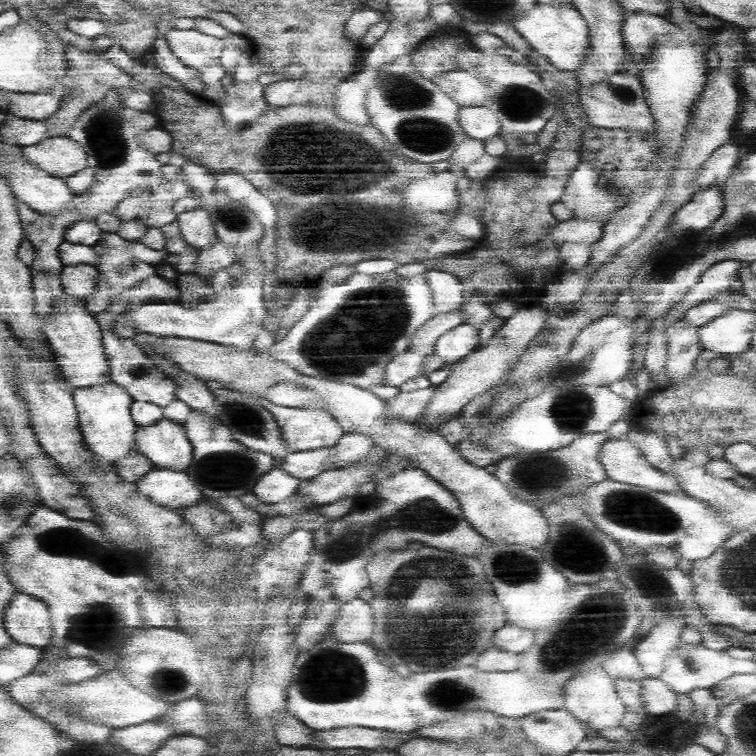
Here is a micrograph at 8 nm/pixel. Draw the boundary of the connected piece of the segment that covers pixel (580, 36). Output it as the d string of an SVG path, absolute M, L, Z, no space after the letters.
M538 4L530 14L522 16L516 22L518 32L530 42L534 50L538 50L552 66L560 70L577 71L586 64L586 58L592 54L590 28L576 8L556 8Z

